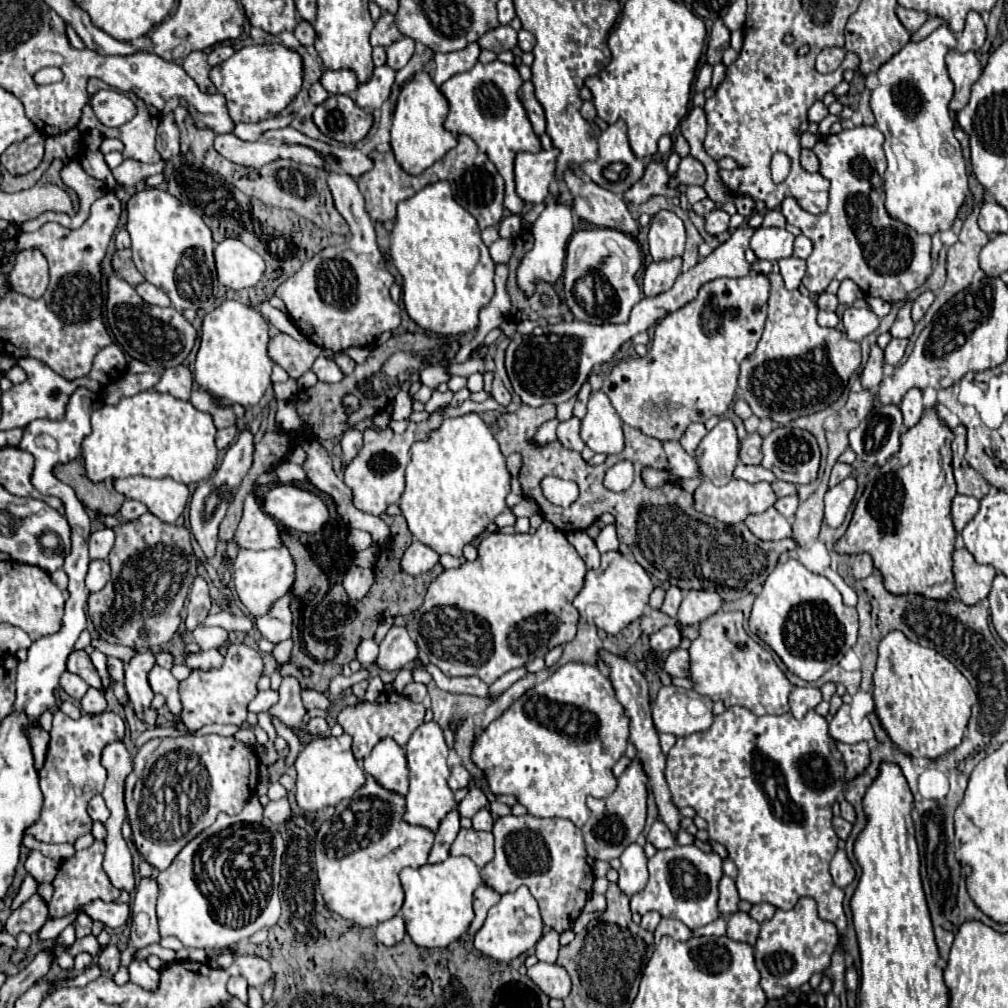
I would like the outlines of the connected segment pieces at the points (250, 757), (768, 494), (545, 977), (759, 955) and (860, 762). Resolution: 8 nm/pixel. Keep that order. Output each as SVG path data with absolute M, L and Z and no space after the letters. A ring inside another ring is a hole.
M175 736L175 738L157 738L149 740L135 756L135 768L125 782L125 804L127 818L133 828L133 842L139 854L157 870L165 870L179 850L193 840L203 828L211 826L219 812L239 814L245 806L251 792L255 792L259 784L259 758L255 750L241 740L229 736ZM163 792L169 792L169 808L165 804ZM179 800L185 800L185 806L179 808Z
M703 480L703 484L693 492L695 498L695 510L713 516L725 524L737 524L743 522L749 514L761 514L767 508L771 508L775 504L775 494L771 490L769 482L759 482L759 484L751 484L745 480L731 480L725 486L715 486L713 482Z
M537 962L535 966L531 966L527 970L527 976L549 996L549 998L567 998L567 994L571 992L571 978L569 974L557 966L557 964L549 964L549 962Z
M801 898L791 910L777 910L775 916L761 924L755 944L755 962L761 972L761 988L767 998L781 998L809 982L811 974L823 972L837 948L837 928L819 918L813 898Z
M837 742L837 750L843 754L843 762L847 766L847 780L853 778L855 774L863 772L863 768L867 768L867 764L869 764L867 742L857 742L857 744Z

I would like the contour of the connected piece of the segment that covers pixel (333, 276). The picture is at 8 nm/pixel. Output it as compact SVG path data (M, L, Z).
M331 170L327 174L327 184L335 198L335 208L351 228L351 236L341 246L317 252L295 276L287 278L277 288L275 296L285 302L299 332L317 346L333 352L347 350L351 346L369 348L383 332L393 332L401 324L401 308L389 296L389 288L395 278L385 268L385 260L377 248L375 224L365 212L357 180L345 172Z

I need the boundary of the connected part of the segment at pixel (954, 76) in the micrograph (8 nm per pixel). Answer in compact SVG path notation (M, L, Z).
M949 50L947 58L945 58L949 76L955 84L955 94L949 102L949 110L951 112L959 112L967 102L969 102L969 92L971 86L979 80L983 68L979 64L979 58L975 56L975 52L957 52L957 50Z

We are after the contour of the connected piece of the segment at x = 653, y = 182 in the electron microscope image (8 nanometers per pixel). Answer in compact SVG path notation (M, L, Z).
M651 160L647 164L647 170L645 170L645 176L635 184L631 186L625 196L633 202L633 204L643 204L647 202L651 196L675 196L675 190L671 190L667 186L667 166L663 162L657 162L657 160Z

